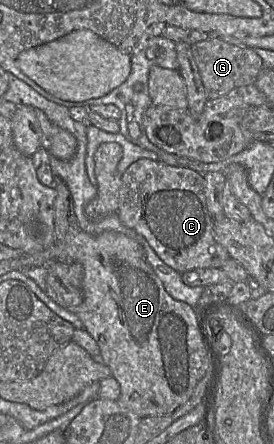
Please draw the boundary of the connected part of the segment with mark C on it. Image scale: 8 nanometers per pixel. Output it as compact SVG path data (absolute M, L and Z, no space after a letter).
M146 158L135 161L122 175L117 214L124 226L141 234L157 256L180 274L196 269L222 268L230 258L227 250L214 238L214 218L207 208L204 174L190 168Z

